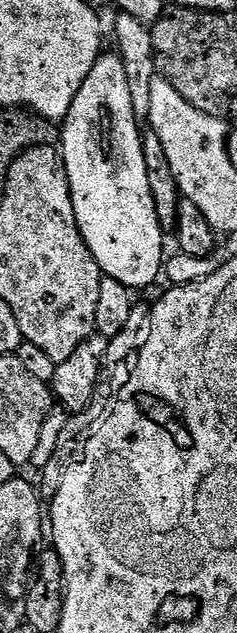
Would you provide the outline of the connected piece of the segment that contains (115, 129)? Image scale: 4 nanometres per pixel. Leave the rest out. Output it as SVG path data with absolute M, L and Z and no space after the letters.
M100 54L89 77L85 77L62 124L63 162L71 178L71 194L75 196L75 216L79 228L104 276L116 279L130 289L151 287L165 271L163 223L159 220L161 208L155 203L150 173L146 167L145 135L143 131L139 132L139 119L135 116L135 95L131 92L132 72L122 54L107 54Z

